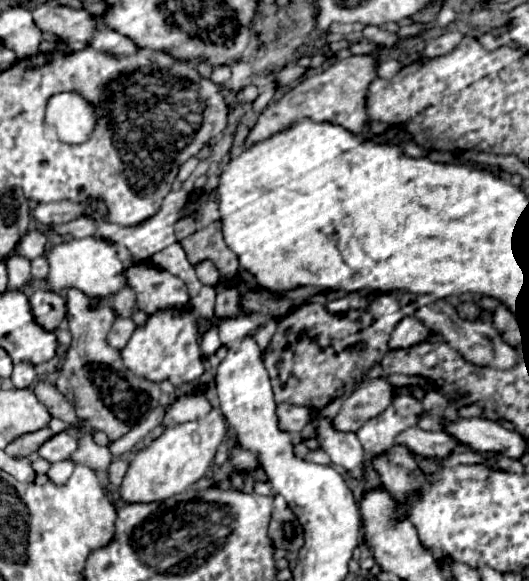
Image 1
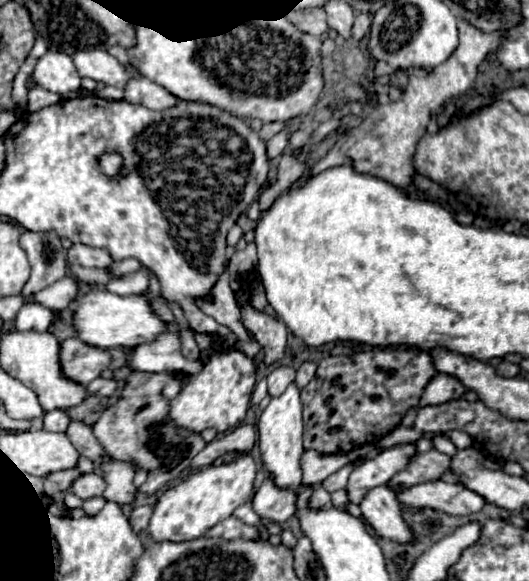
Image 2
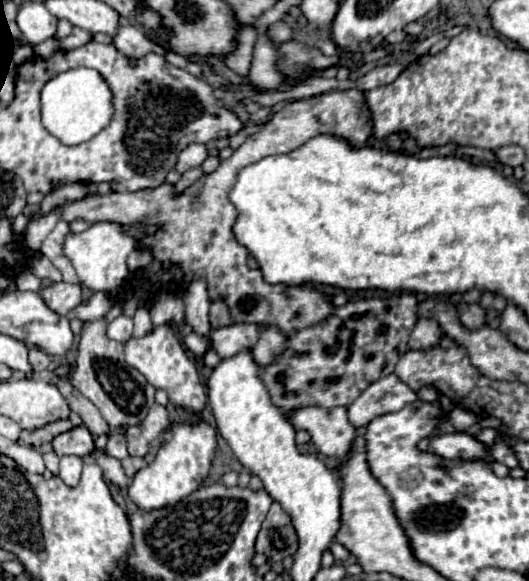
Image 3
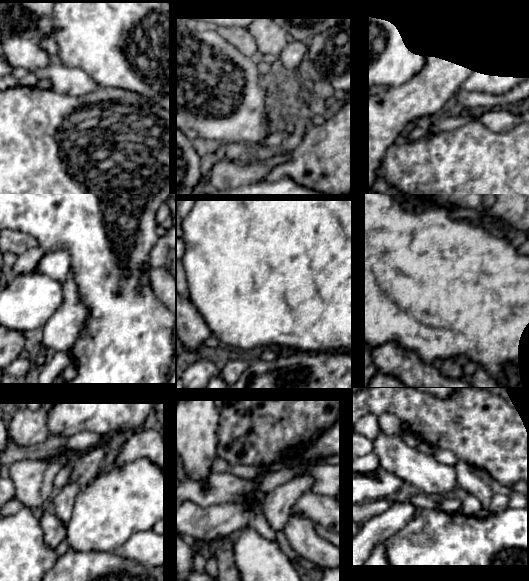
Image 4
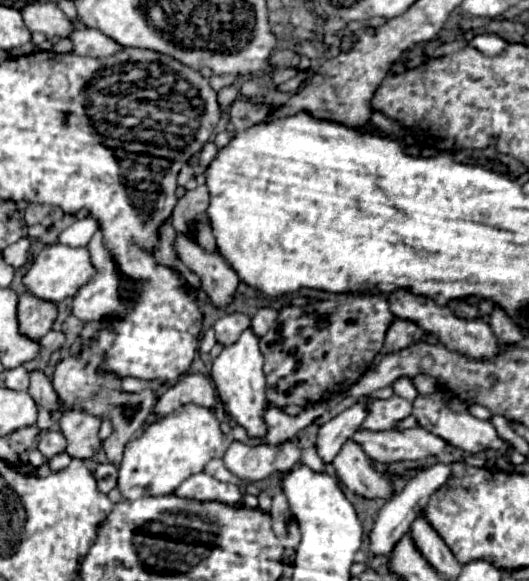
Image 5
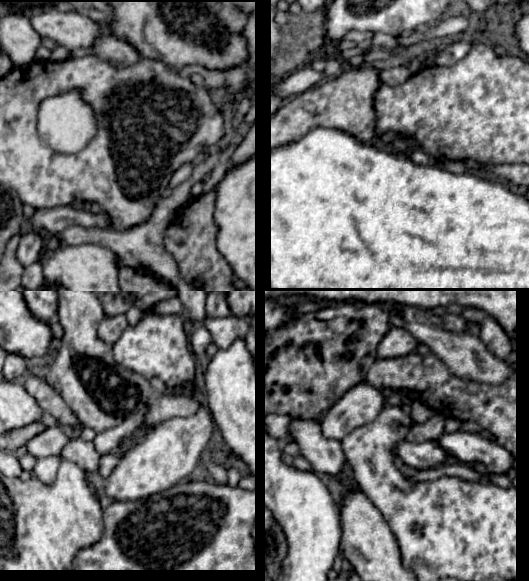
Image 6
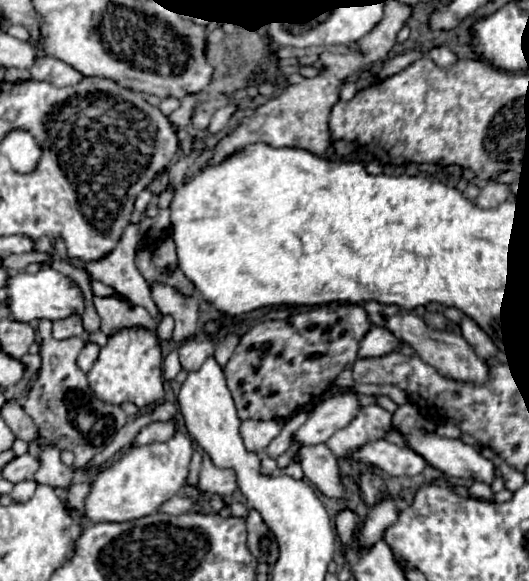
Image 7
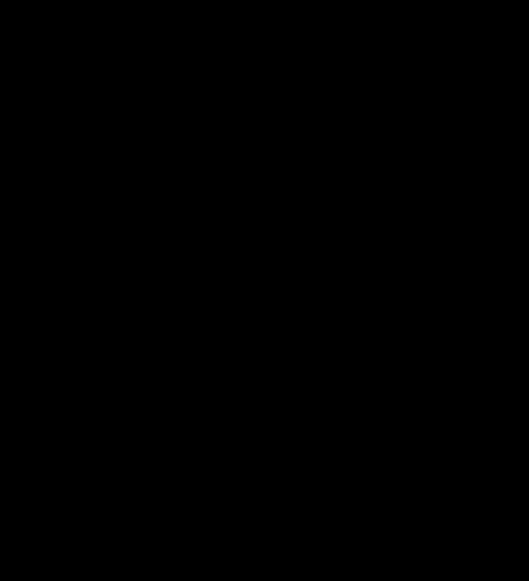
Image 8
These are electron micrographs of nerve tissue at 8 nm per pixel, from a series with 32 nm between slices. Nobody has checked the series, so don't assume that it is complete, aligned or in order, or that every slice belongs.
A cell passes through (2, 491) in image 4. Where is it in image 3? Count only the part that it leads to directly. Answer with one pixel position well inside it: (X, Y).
(81, 442)

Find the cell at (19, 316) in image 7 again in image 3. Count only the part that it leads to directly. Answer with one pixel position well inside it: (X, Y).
(99, 254)

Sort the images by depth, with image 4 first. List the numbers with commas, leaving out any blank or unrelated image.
4, 5, 2, 7, 1, 6, 3

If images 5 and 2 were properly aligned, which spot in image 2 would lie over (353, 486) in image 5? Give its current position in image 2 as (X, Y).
(381, 534)

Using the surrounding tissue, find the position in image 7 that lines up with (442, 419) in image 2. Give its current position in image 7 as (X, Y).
(378, 373)

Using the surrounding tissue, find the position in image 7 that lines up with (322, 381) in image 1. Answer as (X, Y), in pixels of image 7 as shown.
(288, 391)

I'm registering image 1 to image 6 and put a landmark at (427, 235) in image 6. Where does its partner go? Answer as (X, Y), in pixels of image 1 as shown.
(419, 227)

